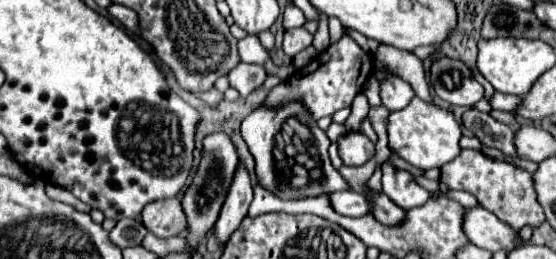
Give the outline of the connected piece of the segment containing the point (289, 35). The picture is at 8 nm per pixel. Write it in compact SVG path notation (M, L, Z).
M294 28L284 32L284 52L288 56L296 56L310 44L312 44L312 34L306 28Z

